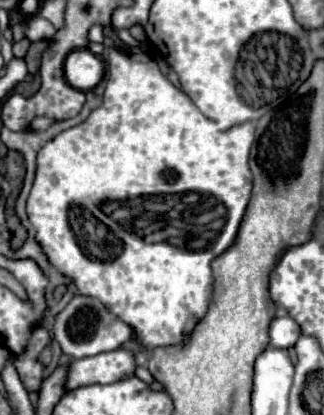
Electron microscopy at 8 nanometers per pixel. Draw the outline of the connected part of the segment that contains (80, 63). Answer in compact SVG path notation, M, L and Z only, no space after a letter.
M88 48L74 49L66 57L66 80L74 89L94 89L100 83L102 73L102 59Z

